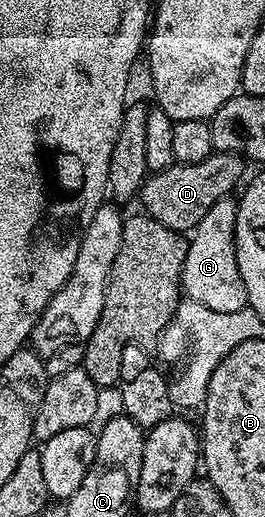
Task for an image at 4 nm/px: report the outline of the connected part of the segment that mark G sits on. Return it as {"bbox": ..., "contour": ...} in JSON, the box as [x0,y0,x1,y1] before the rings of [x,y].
{"bbox":[180,196,248,311],"contour":[[[235,196],[218,199],[206,215],[191,230],[184,270],[180,276],[182,293],[187,300],[202,303],[210,311],[242,311],[248,303],[246,287],[236,262],[236,206]]]}

